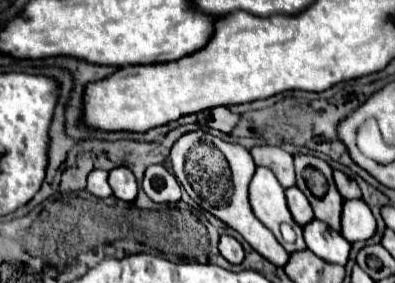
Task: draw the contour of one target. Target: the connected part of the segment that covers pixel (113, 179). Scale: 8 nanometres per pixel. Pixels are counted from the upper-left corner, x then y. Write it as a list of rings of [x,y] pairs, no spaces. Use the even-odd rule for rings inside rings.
[[[126,168],[112,170],[108,182],[110,182],[116,198],[120,198],[124,202],[134,202],[136,194],[138,194],[138,184],[136,184],[134,174],[130,174],[130,170],[126,170]]]

